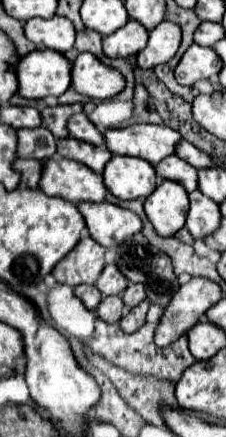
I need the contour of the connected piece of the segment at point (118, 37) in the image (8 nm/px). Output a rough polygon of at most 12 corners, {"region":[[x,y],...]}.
{"region":[[131,19],[103,39],[107,57],[131,57],[147,45],[149,31]]}

